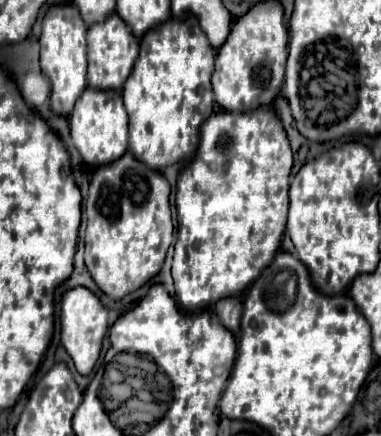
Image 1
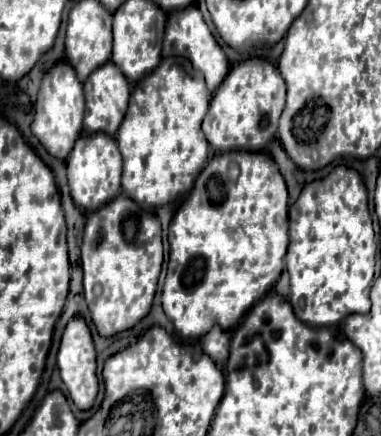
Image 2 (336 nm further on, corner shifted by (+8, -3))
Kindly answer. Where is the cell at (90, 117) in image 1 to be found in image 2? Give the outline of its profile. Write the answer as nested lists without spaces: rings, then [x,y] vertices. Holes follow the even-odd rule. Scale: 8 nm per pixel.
[[[84,133],[76,139],[72,153],[68,155],[68,185],[72,199],[78,207],[94,211],[100,205],[108,203],[120,193],[120,175],[122,175],[122,157],[114,137],[106,133]]]

